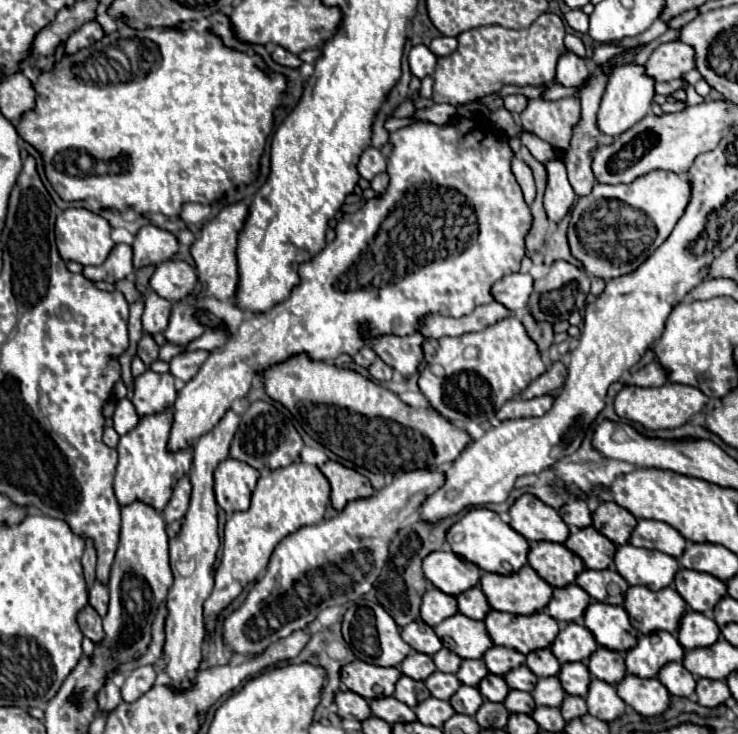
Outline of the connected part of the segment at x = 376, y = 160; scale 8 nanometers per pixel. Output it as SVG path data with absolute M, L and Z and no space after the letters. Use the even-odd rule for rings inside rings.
M367 146L359 158L359 164L357 164L357 170L359 174L365 178L365 180L373 180L373 176L385 172L385 158L383 154L373 148L373 146Z

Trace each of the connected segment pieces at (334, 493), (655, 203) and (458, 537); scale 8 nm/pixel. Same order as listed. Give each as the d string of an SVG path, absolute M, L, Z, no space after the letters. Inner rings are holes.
M327 460L321 466L321 472L331 482L331 502L335 510L343 510L347 502L369 498L375 492L371 482L365 476L361 476L357 470L347 468L339 462Z
M667 170L649 172L625 186L595 184L591 196L577 200L569 222L571 252L591 276L603 280L637 268L675 228L691 198L689 178Z
M473 508L461 520L457 520L447 530L447 542L451 544L451 550L455 554L477 564L485 572L497 572L507 576L527 564L529 542L509 524L505 524L497 512L491 512L487 508Z

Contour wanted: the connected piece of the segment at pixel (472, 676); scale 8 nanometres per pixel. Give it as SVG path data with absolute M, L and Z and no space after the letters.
M463 660L461 670L457 672L457 678L467 686L477 686L481 682L481 678L485 678L487 674L489 674L489 670L483 660Z

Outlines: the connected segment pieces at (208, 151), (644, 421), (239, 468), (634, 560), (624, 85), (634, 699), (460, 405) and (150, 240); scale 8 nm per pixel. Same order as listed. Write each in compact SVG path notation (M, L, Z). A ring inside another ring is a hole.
M121 24L115 32L103 36L99 42L91 44L89 48L79 50L73 56L63 56L61 62L53 64L51 70L41 70L39 80L33 84L37 92L37 106L35 110L27 112L21 122L17 124L17 132L33 144L43 160L45 160L45 174L57 194L63 200L87 200L97 198L103 208L113 208L119 212L135 210L137 214L165 214L165 216L179 216L183 204L199 202L199 204L211 204L223 196L225 190L239 184L251 184L259 176L259 158L265 148L265 140L273 131L275 108L281 106L281 100L285 96L287 78L279 72L269 74L261 68L261 56L247 56L245 52L231 50L223 44L223 40L211 32L195 32L195 30L181 30L179 28L129 28Z
M669 382L659 388L623 386L623 390L615 396L613 406L615 406L617 416L625 422L637 422L645 430L663 430L663 428L677 428L677 426L687 424L695 414L699 414L707 406L707 402L709 398L701 390L693 386Z
M227 458L217 466L213 478L215 478L213 486L215 500L227 514L249 508L249 498L259 478L257 470L253 470L245 462Z
M625 544L617 548L615 568L631 586L641 584L651 590L661 590L665 586L671 586L679 570L679 562L659 550L635 548L631 544Z
M641 64L617 66L609 76L609 82L605 86L605 94L601 100L601 108L597 114L599 130L607 136L619 136L625 130L629 130L633 124L637 124L641 118L645 118L651 112L651 100L655 96L653 86L655 82L653 78L649 78L649 74L645 74L645 66Z
M625 674L619 684L615 684L617 694L625 704L643 716L657 716L669 706L669 692L657 678L637 678L635 674Z
M505 318L493 326L487 326L481 332L469 332L469 334L461 334L455 338L451 338L451 336L439 338L439 348L437 348L437 354L433 358L433 364L443 366L445 374L421 372L421 376L419 376L421 392L427 396L431 406L437 412L441 412L445 418L449 418L449 420L473 420L473 422L493 420L497 410L503 406L503 402L517 396L531 380L535 380L539 374L543 374L547 370L547 364L543 362L537 344L529 338L525 326L517 318ZM469 346L477 348L475 358L465 356L465 350Z
M153 224L143 226L133 240L133 264L135 268L159 264L173 258L179 252L179 240L169 230Z

